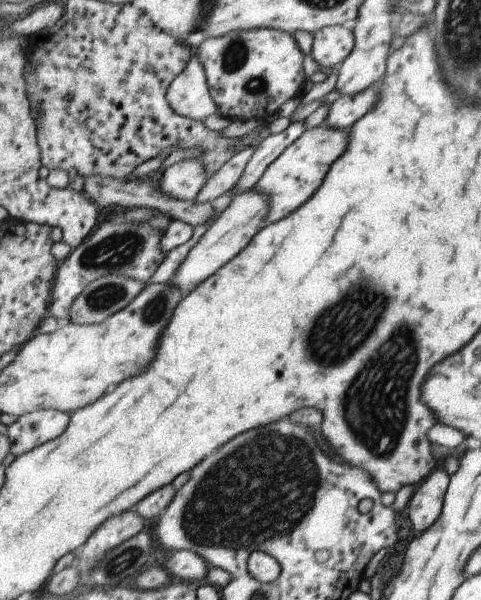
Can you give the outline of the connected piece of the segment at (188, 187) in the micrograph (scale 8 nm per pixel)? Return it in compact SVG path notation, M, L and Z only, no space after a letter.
M198 159L181 160L166 168L158 180L161 190L177 200L191 201L198 197L208 179Z

